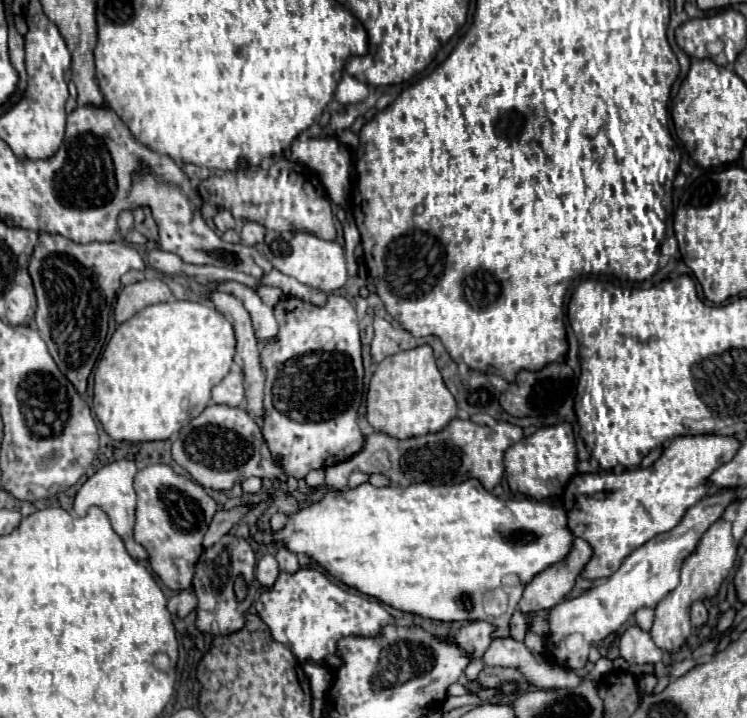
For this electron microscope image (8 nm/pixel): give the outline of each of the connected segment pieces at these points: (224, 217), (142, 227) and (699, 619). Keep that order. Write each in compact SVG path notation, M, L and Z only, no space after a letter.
M219 209L219 213L215 215L213 221L215 221L215 227L219 229L219 233L225 233L227 229L235 227L235 219L233 219L233 215L227 209Z
M135 207L133 215L135 215L135 229L139 233L143 233L147 239L157 241L159 239L159 229L157 229L157 223L151 215L151 209L149 207Z
M695 603L695 605L691 607L691 623L693 623L695 627L701 627L701 625L707 623L707 609L705 609L703 603Z

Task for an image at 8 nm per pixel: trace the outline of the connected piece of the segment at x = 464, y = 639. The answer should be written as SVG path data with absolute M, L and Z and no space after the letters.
M473 621L467 627L461 627L457 631L449 631L445 635L439 635L441 641L453 643L457 647L461 647L467 657L469 657L469 665L465 669L467 679L475 681L481 667L481 657L485 653L485 649L489 647L489 633L493 631L493 625L489 625L487 621Z

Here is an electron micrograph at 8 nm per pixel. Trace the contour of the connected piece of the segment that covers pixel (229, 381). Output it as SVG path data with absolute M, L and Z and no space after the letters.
M233 369L215 389L213 389L213 403L227 405L227 407L241 407L245 399L245 389L243 389L243 377L239 369Z

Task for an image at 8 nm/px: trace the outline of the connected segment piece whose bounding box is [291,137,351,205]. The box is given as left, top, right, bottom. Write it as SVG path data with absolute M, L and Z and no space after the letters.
M307 139L295 141L291 147L293 161L301 161L307 167L315 169L325 185L329 199L335 205L341 205L349 191L349 171L351 171L351 153L343 145L339 147L337 139Z

